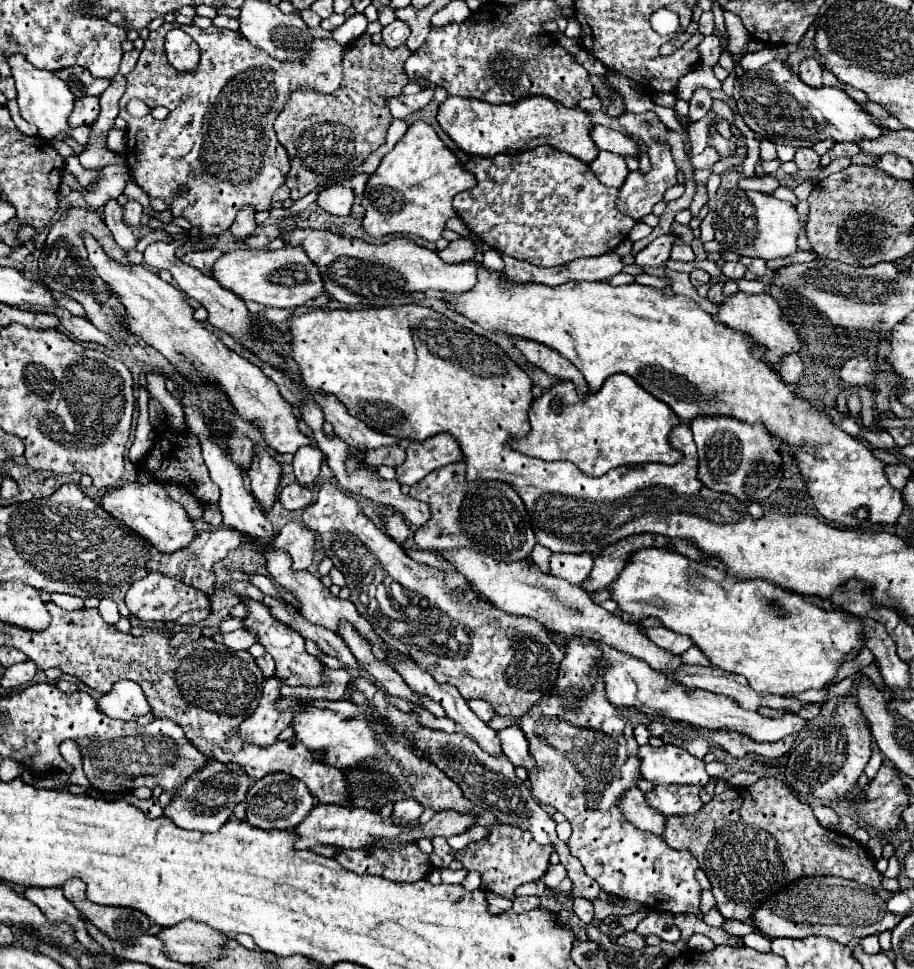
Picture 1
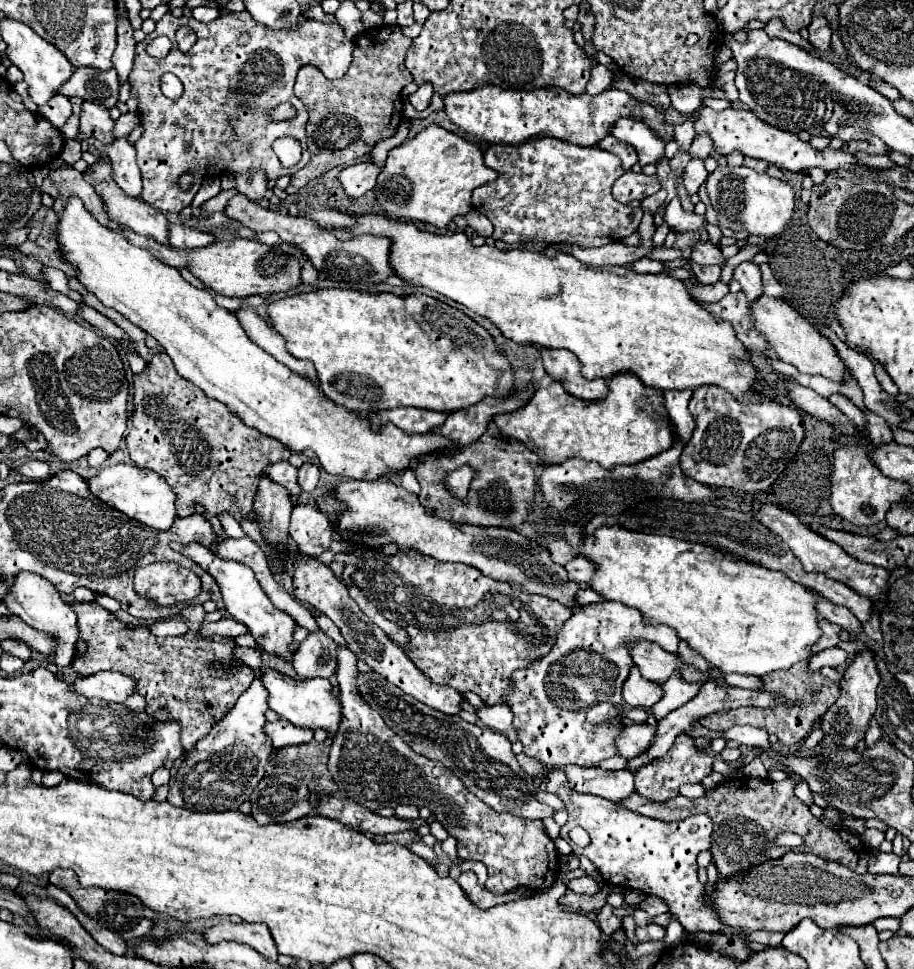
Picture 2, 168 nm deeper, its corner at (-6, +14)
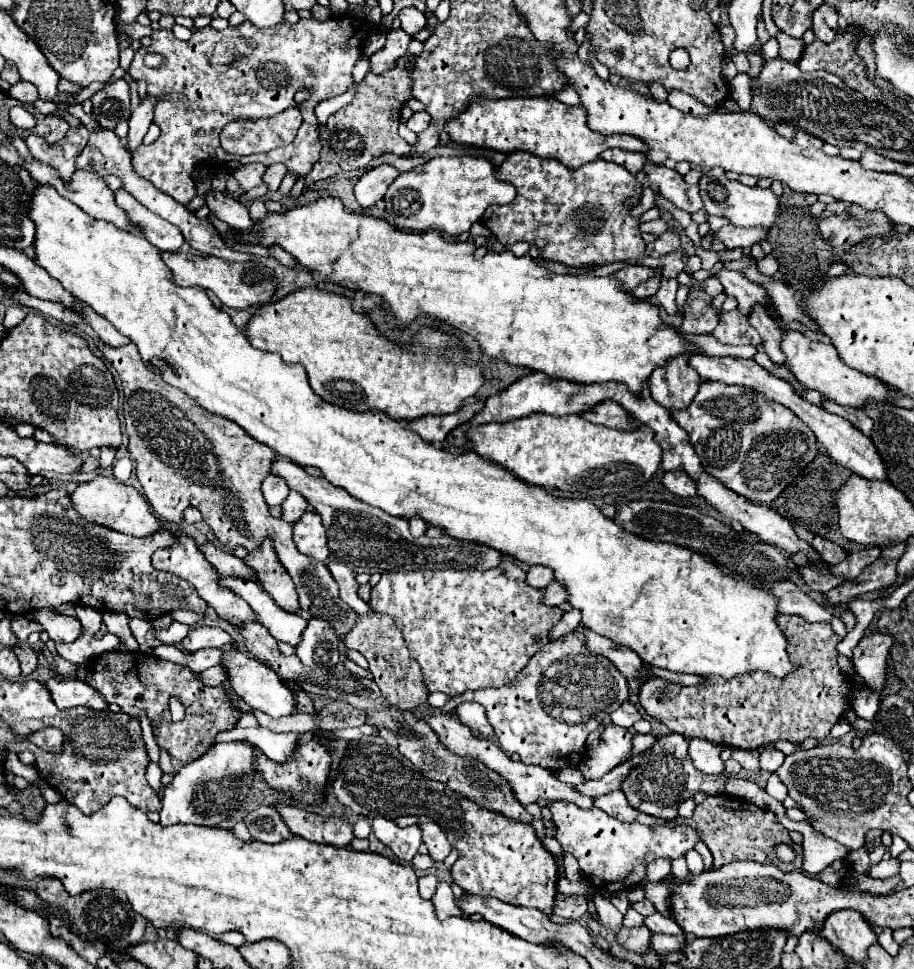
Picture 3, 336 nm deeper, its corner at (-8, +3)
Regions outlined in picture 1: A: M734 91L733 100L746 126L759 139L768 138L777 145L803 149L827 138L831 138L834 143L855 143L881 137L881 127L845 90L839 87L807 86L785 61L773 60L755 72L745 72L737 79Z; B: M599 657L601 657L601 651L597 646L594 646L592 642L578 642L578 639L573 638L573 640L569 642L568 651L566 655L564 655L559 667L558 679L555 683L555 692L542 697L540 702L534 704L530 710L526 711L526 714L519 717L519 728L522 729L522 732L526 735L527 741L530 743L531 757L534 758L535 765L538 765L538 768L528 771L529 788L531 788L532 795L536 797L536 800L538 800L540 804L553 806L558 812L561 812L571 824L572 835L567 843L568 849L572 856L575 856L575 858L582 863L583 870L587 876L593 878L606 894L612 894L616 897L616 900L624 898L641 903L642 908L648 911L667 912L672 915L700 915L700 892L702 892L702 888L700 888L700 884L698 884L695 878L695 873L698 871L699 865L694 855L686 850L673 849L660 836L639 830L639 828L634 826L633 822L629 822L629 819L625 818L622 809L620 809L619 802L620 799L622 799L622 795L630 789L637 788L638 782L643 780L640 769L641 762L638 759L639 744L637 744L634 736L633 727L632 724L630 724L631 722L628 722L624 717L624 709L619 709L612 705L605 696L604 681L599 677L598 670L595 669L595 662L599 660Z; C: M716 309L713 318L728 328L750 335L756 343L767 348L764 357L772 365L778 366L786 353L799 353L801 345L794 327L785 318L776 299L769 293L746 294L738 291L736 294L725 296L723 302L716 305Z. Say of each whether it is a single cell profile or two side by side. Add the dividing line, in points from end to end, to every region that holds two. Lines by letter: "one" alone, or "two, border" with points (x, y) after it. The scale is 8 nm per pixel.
A: one
B: one
C: one

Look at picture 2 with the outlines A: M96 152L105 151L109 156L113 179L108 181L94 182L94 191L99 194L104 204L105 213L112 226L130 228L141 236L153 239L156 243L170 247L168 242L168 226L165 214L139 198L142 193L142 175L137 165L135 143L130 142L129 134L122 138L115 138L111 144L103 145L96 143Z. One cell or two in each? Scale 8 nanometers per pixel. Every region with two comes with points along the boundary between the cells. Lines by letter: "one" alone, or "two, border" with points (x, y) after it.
A: two, border (113, 179), (127, 195), (138, 197)

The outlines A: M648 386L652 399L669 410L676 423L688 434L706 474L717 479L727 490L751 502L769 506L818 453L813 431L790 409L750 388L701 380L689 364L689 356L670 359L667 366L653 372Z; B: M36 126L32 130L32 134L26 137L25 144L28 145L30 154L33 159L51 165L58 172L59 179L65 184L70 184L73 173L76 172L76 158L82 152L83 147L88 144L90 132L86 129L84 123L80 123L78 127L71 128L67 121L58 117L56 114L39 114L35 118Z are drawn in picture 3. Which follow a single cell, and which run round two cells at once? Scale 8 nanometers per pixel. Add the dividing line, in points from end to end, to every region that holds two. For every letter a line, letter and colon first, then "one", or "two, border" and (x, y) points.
A: two, border (701, 380), (692, 402), (684, 409), (672, 409), (670, 411)
B: two, border (71, 128), (60, 140), (53, 144), (50, 144), (38, 134), (32, 134)

